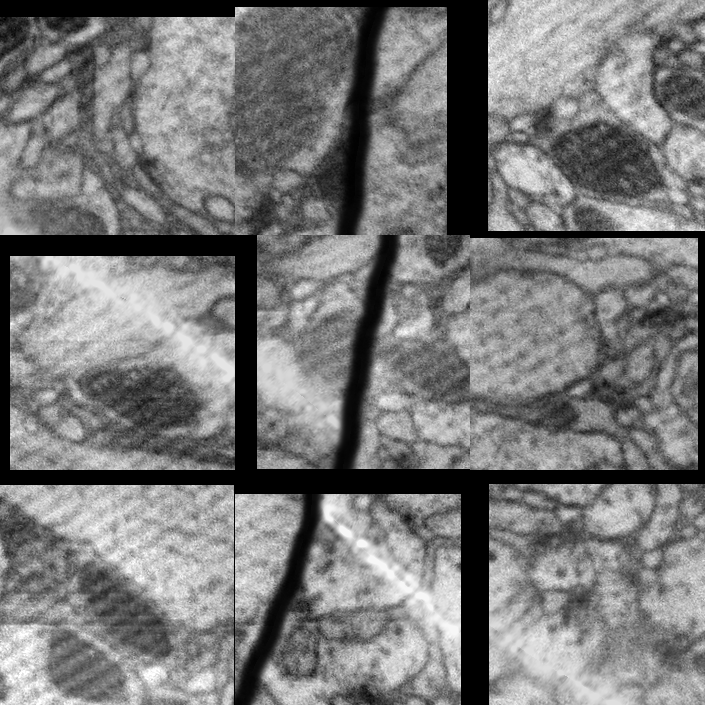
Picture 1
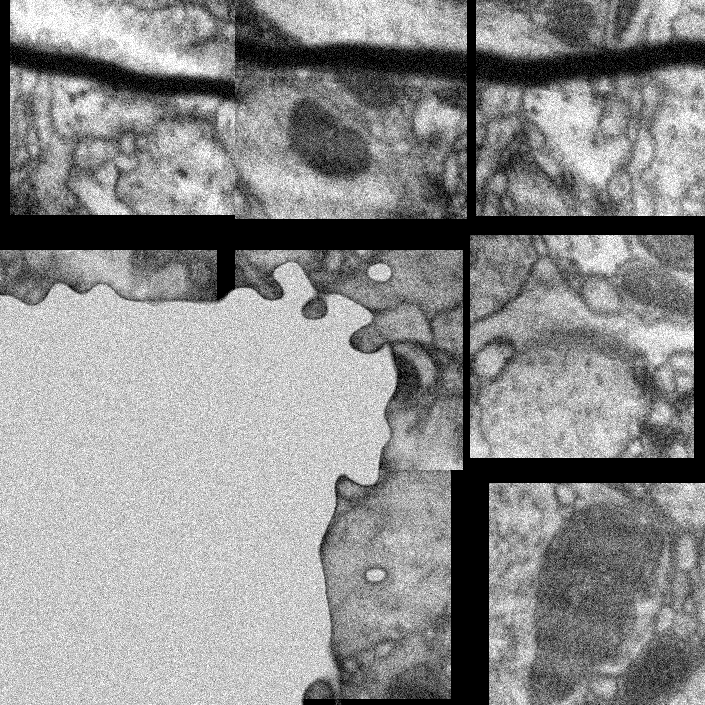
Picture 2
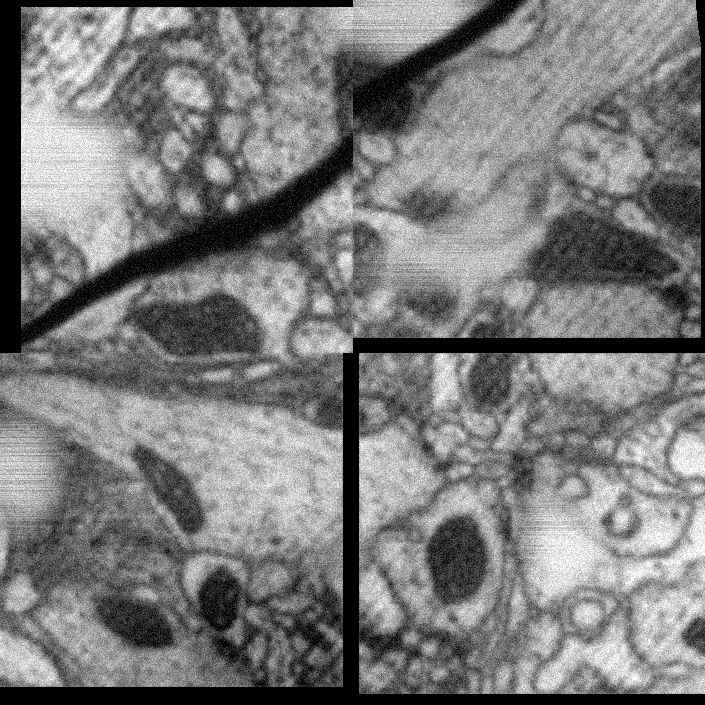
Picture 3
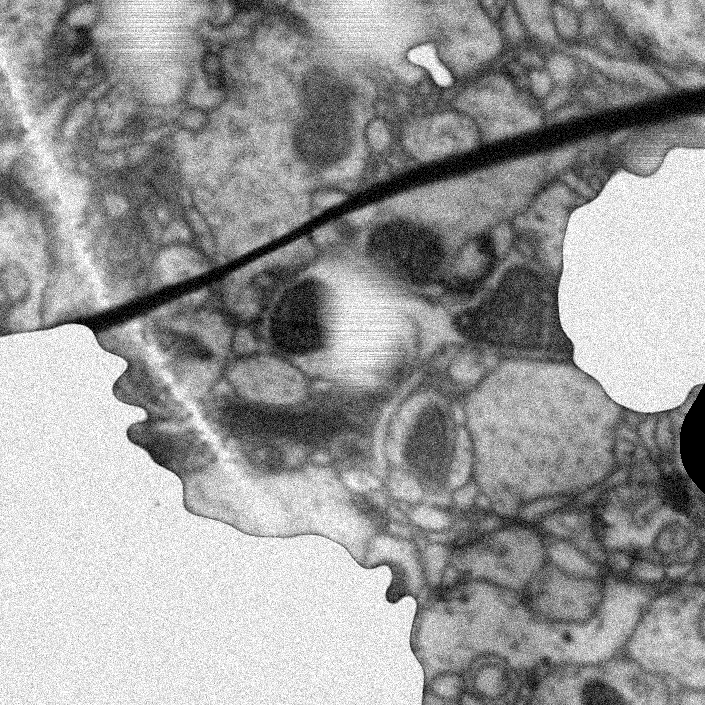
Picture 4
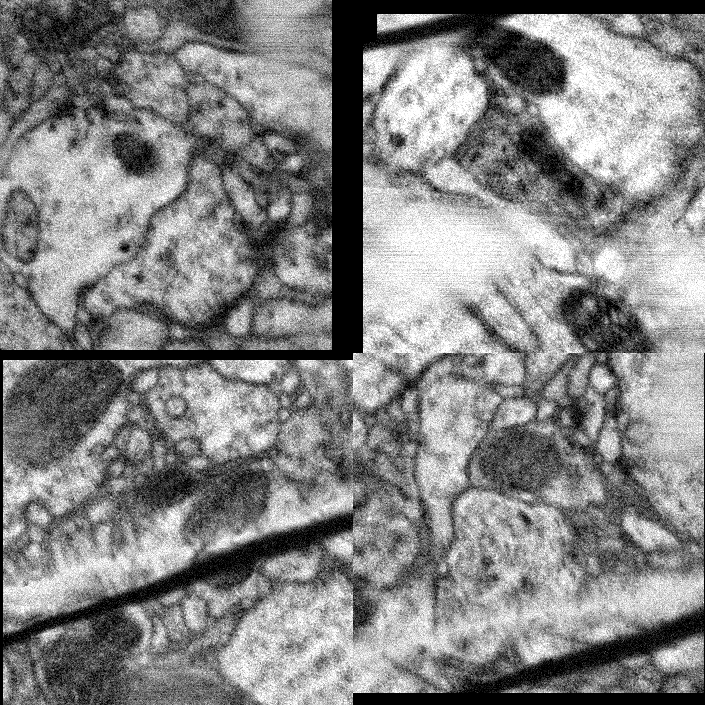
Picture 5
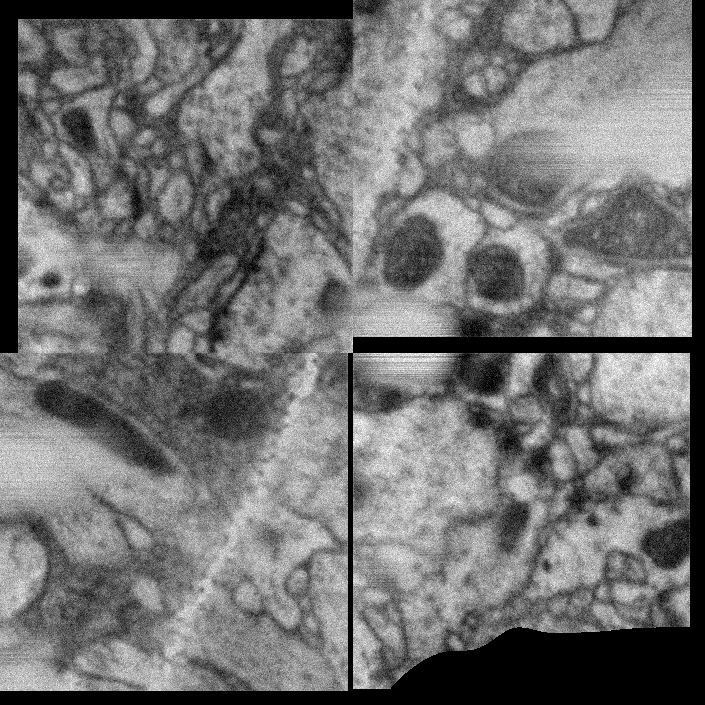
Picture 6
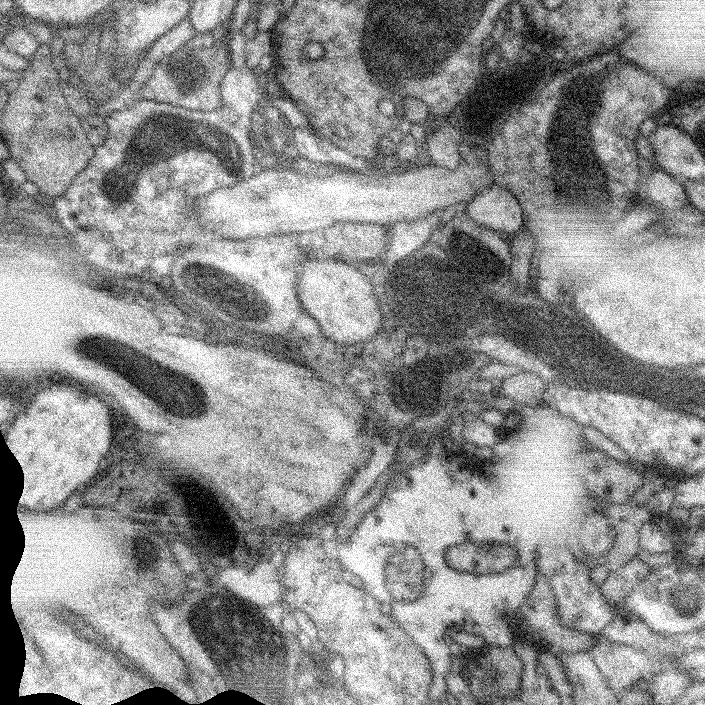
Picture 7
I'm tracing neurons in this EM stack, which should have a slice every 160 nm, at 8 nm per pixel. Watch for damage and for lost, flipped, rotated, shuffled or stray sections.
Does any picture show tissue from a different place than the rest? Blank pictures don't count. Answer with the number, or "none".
none

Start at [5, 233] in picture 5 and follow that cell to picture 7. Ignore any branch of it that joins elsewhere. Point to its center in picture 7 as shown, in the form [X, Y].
[404, 574]

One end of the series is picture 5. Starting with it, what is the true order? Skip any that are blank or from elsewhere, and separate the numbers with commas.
5, 7, 1, 2, 3, 4, 6

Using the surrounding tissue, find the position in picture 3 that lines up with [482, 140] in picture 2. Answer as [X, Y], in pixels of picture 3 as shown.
[261, 612]

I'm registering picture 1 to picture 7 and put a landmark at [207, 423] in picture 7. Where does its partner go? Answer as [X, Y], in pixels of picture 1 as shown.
[119, 518]

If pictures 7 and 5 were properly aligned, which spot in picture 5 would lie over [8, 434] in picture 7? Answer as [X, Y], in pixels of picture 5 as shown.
[369, 117]

